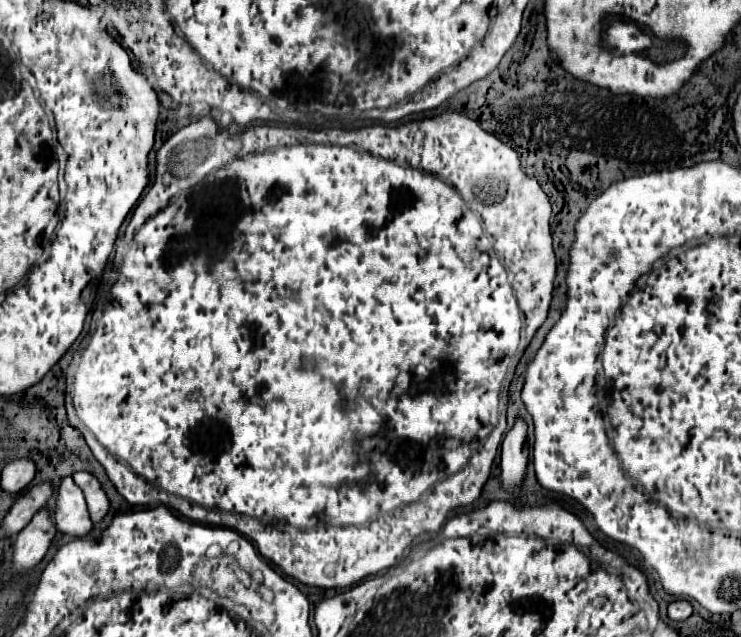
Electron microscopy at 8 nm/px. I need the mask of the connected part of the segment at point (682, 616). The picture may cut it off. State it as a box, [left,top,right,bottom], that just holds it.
[669,600,693,620]

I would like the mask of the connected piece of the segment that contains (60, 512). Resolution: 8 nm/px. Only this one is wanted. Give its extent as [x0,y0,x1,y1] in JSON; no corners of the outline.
[55,478,93,536]

